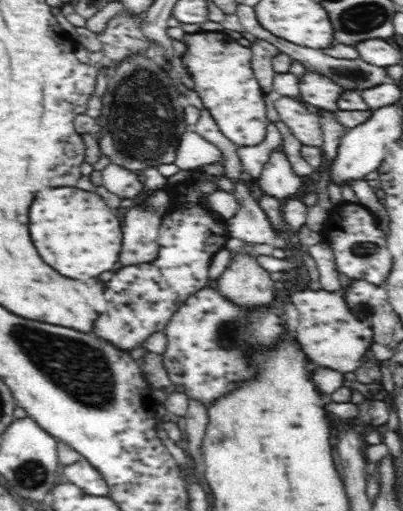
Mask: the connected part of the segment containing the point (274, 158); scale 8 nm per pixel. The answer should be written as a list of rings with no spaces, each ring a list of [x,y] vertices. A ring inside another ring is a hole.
[[[279,146],[273,150],[269,156],[269,162],[264,164],[263,170],[258,176],[258,185],[263,194],[272,196],[283,203],[299,194],[303,180],[295,175],[287,157],[280,148]]]

